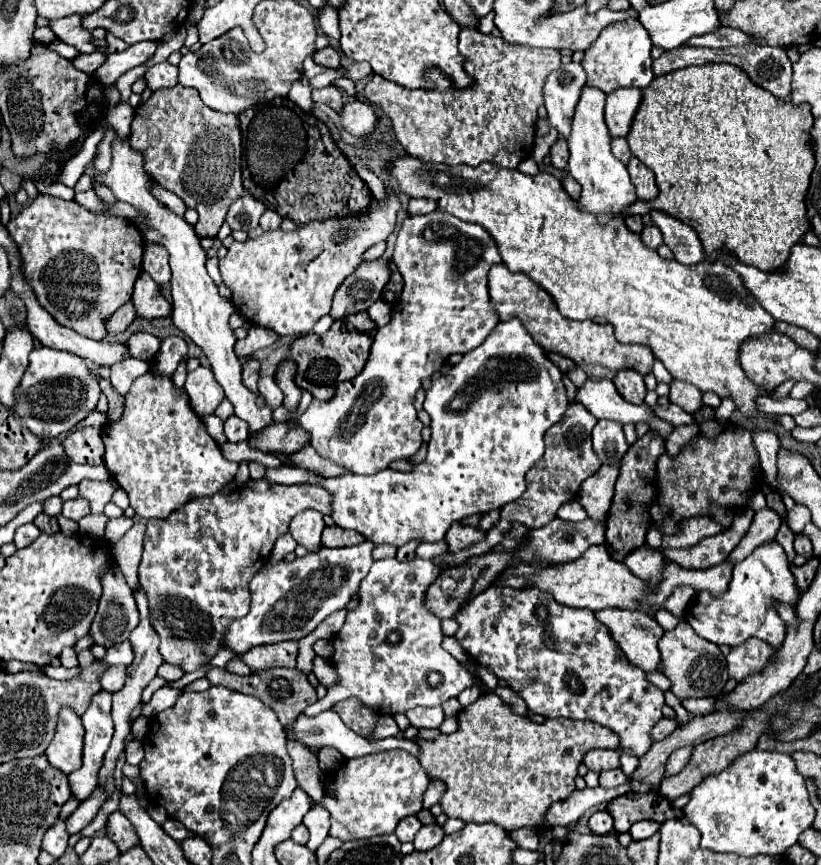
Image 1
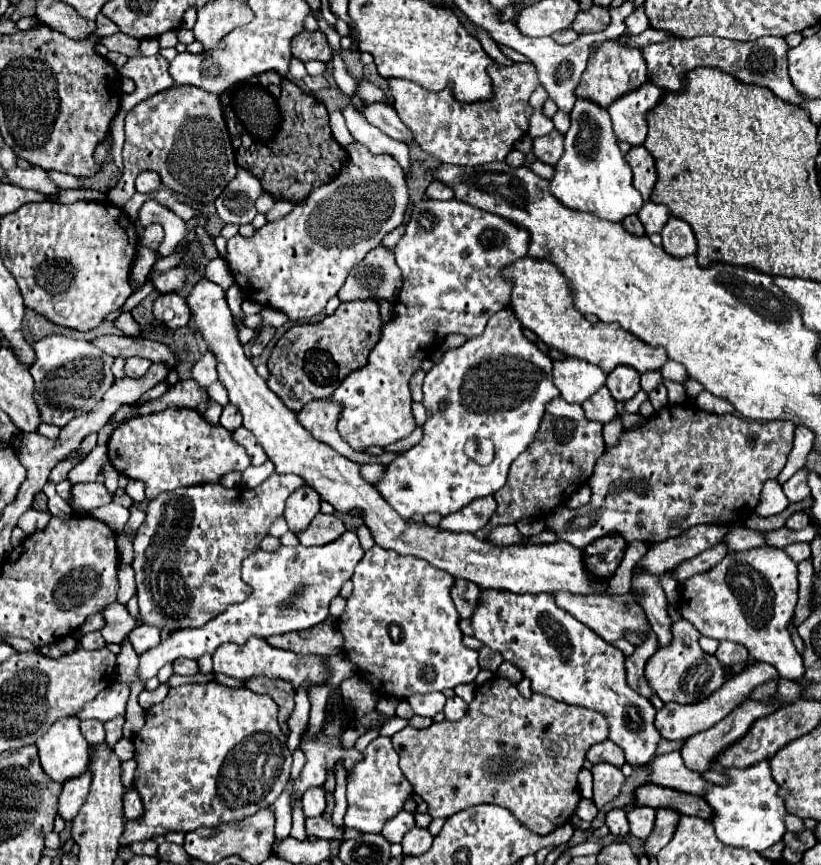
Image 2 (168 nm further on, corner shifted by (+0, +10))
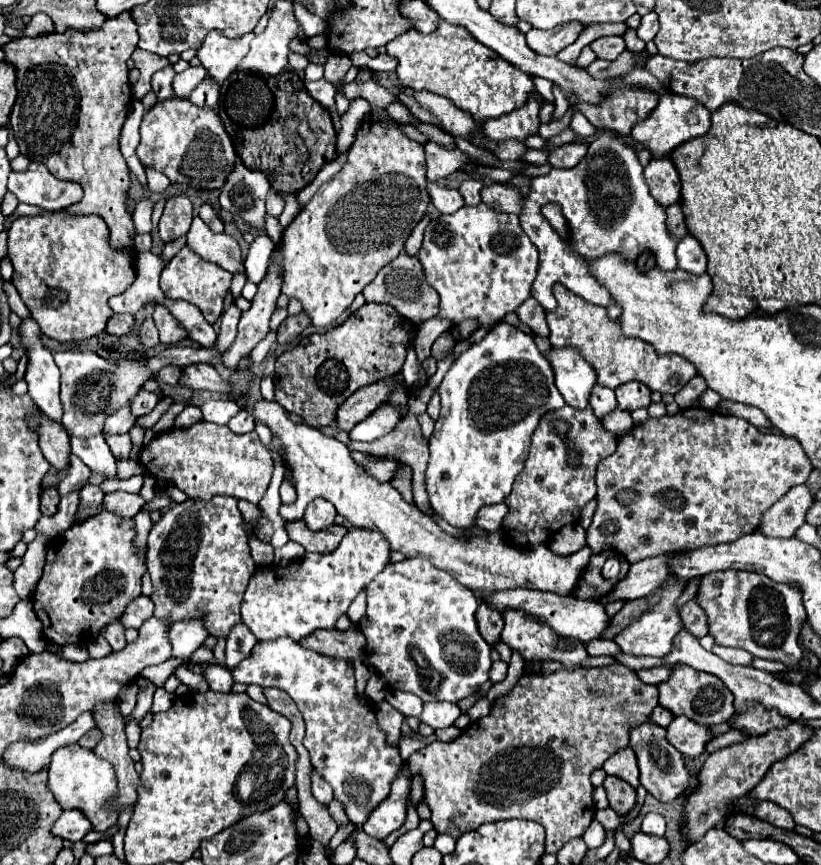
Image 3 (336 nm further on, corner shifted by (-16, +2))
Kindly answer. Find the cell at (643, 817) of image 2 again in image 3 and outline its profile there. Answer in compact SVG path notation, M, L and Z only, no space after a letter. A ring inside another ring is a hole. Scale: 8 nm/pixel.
M648 813L642 821L642 831L648 833L648 835L656 835L656 837L664 837L664 829L666 829L666 823L664 823L664 817L658 815L658 813Z

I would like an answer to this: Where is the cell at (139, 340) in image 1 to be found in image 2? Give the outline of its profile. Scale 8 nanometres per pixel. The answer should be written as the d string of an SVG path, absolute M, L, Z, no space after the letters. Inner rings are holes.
M124 311L124 313L120 313L116 319L114 319L114 325L124 333L124 335L130 335L130 337L134 337L134 335L140 335L140 325L132 319L132 315L130 315L130 311Z

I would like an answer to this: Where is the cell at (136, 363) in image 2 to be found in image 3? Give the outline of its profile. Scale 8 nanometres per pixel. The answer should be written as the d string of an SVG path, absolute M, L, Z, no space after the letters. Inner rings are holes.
M168 365L168 367L162 367L158 371L158 381L160 383L168 383L168 385L176 385L176 379L180 377L180 367L174 367L174 365Z

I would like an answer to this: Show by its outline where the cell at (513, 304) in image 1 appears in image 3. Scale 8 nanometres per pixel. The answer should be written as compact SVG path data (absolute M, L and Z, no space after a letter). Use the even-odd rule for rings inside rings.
M562 283L554 285L554 297L558 301L556 311L546 313L546 321L550 327L550 343L556 349L576 347L576 351L596 369L598 385L614 389L628 381L640 381L648 385L650 391L676 395L682 385L686 385L696 375L696 367L682 355L660 355L646 341L640 341L636 337L624 337L618 321L610 321L604 307L594 305L582 299L580 295L574 295Z

